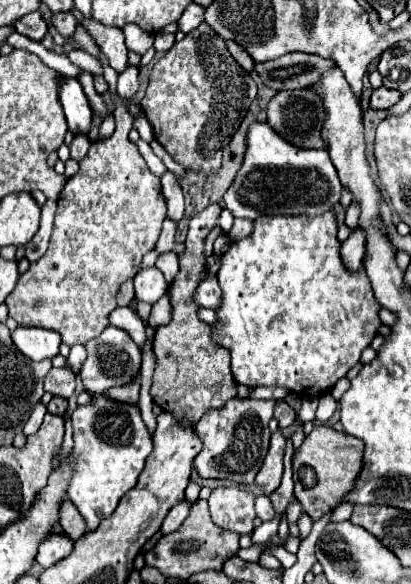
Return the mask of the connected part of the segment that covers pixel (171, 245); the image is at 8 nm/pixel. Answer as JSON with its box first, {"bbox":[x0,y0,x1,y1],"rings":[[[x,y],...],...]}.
{"bbox":[156,218,182,254],"rings":[[[166,218],[164,222],[164,228],[162,228],[162,234],[160,234],[160,240],[156,244],[156,250],[162,254],[162,252],[180,252],[182,248],[178,248],[178,242],[174,240],[174,234],[176,234],[176,224],[172,220]]]}

